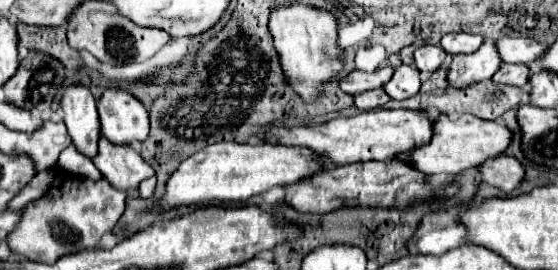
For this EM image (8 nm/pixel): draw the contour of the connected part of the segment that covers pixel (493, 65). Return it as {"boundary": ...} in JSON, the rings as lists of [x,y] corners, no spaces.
{"boundary":[[[485,39],[475,53],[455,55],[449,67],[447,79],[453,87],[467,87],[475,81],[493,77],[501,65],[501,55],[493,39]]]}

